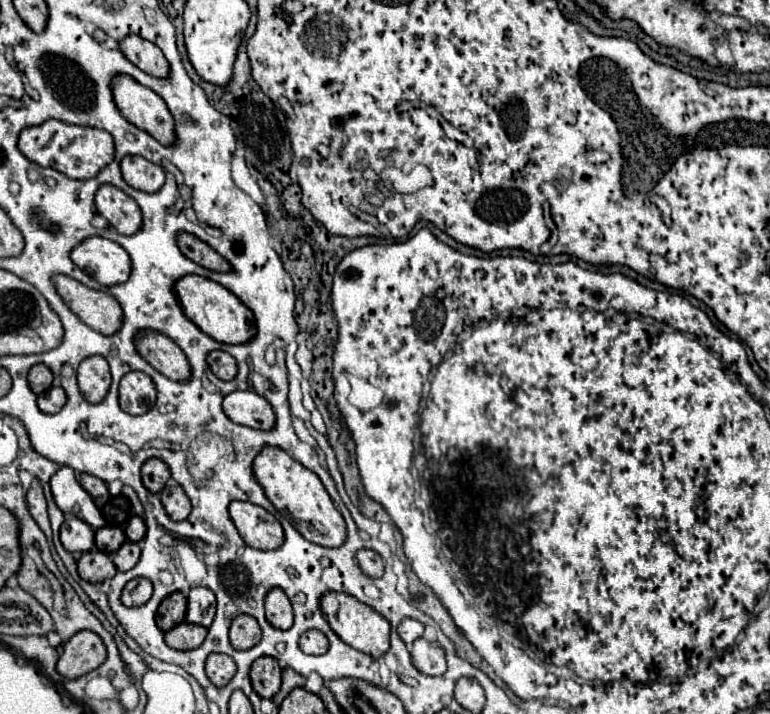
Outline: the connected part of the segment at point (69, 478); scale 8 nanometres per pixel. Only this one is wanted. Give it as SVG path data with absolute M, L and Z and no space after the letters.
M60 467L54 477L50 479L50 489L56 505L62 509L62 513L72 513L78 519L86 521L92 529L104 527L102 513L90 499L90 493L78 483L76 473L72 467Z

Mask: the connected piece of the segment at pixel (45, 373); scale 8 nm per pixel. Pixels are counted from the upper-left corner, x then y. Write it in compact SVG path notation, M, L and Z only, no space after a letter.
M34 365L32 369L30 369L30 373L28 373L28 383L30 383L30 389L36 393L36 395L40 395L42 391L48 391L50 387L52 387L52 379L54 379L54 375L52 375L52 371L46 367L46 365Z

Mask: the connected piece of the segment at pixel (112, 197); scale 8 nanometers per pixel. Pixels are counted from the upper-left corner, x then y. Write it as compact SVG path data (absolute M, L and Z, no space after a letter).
M102 185L98 189L96 211L122 235L134 235L142 229L142 211L138 203L114 185Z

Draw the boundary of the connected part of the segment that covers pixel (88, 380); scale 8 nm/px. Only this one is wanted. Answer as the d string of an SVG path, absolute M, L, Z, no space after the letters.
M102 355L86 357L78 367L78 385L90 403L100 403L110 389L112 375L106 359Z

